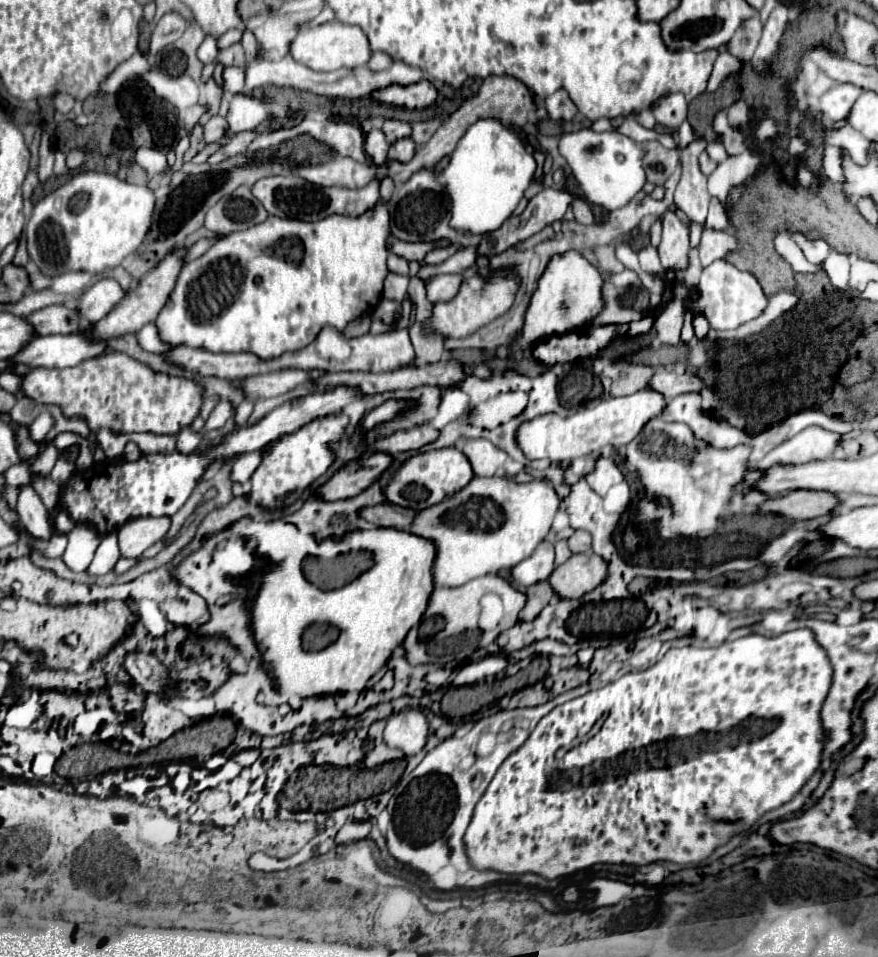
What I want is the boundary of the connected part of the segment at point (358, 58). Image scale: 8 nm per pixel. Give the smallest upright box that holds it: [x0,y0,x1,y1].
[289,21,371,71]

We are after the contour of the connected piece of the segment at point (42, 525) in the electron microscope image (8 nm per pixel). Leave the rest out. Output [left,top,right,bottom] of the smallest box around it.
[17,485,51,539]

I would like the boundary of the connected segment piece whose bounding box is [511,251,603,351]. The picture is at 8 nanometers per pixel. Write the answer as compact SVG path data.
M577 251L557 255L547 265L545 273L539 279L537 291L531 297L523 331L513 341L513 351L527 351L539 337L551 337L551 333L567 333L567 329L581 329L591 321L601 309L601 275L599 271L585 261Z

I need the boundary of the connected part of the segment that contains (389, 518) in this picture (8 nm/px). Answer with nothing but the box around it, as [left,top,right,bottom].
[359,503,415,529]

